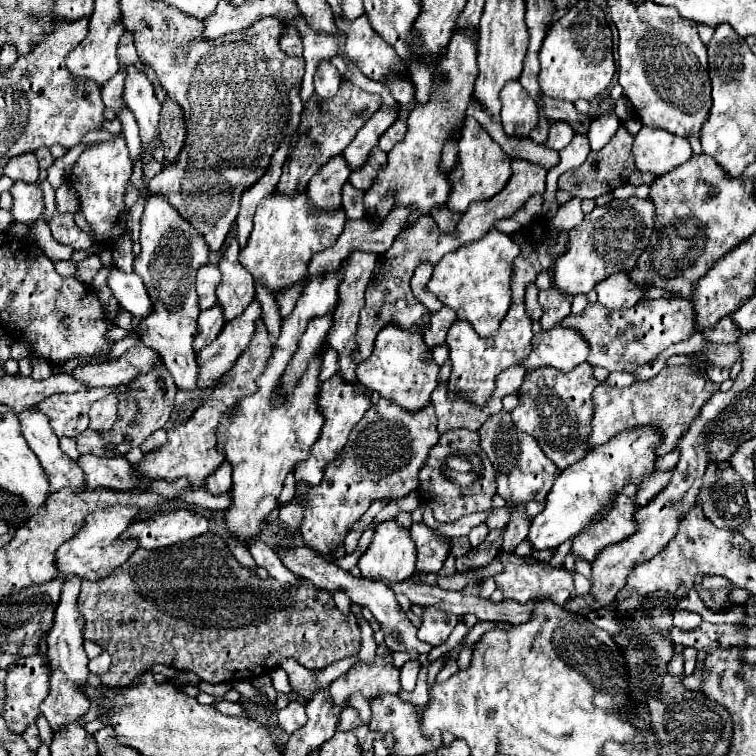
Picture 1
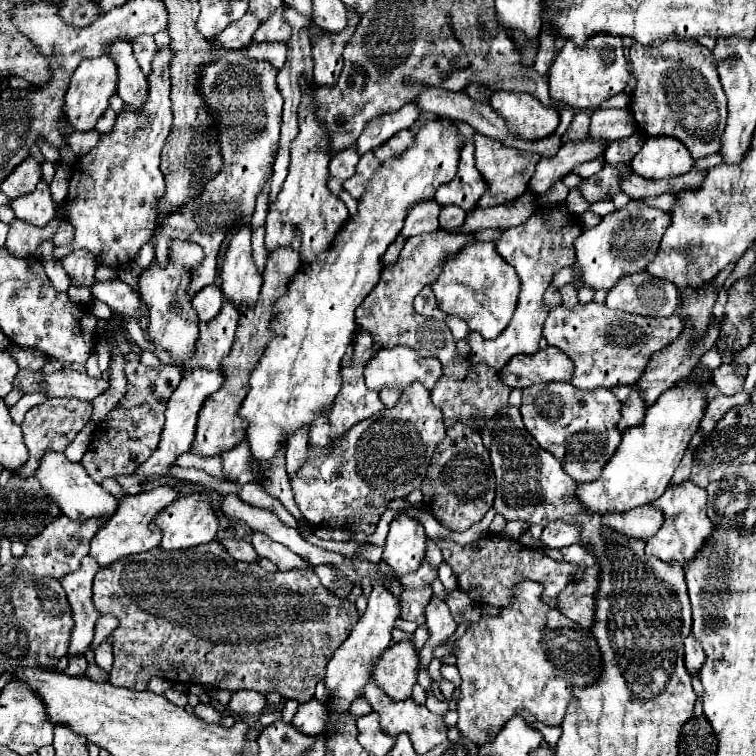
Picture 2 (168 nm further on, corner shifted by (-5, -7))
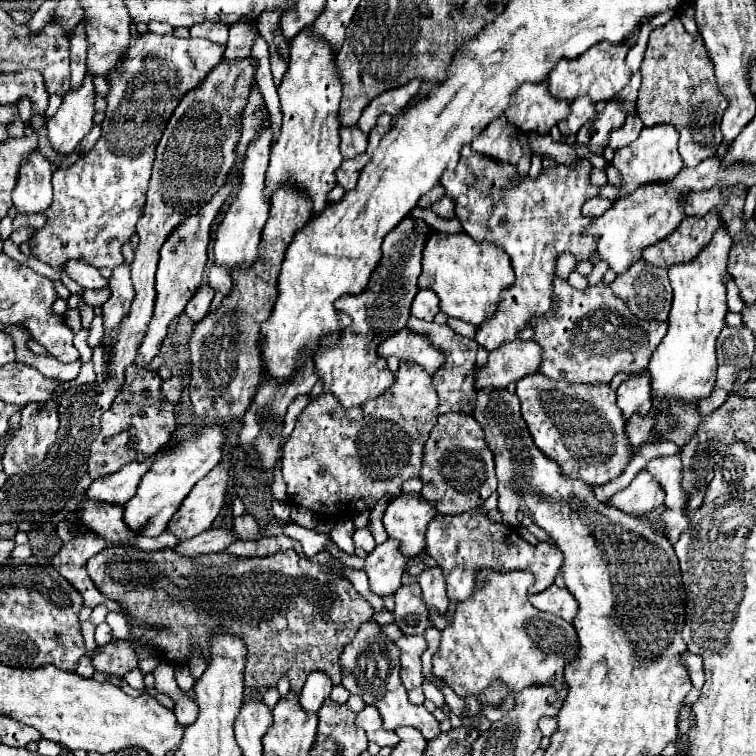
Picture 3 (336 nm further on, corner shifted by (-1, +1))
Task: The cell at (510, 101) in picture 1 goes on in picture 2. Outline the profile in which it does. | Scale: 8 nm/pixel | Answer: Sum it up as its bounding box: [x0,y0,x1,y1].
[491,91,559,141]

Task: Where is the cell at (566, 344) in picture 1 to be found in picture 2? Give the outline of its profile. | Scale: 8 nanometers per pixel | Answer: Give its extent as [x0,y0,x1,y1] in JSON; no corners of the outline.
[499,347,573,389]

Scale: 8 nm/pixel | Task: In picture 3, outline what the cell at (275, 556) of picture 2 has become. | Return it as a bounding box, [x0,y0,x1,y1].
[233,513,261,541]

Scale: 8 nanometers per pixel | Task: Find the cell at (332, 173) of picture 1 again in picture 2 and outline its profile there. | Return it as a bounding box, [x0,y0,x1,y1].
[329,145,359,195]

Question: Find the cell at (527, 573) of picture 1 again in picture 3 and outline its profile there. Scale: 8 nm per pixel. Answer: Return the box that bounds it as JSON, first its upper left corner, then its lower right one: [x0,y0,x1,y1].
[425,507,563,601]

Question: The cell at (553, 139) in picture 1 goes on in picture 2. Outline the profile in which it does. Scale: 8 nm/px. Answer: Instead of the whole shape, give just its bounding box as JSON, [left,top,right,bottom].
[563,111,591,143]

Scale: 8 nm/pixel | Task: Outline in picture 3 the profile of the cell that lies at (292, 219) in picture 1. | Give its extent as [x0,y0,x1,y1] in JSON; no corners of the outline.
[265,29,343,217]

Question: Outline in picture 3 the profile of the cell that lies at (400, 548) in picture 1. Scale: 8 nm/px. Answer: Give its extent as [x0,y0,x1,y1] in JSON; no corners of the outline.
[383,495,437,557]

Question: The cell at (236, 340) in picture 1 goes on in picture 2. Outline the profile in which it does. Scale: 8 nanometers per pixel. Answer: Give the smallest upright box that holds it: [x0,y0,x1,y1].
[117,369,223,495]

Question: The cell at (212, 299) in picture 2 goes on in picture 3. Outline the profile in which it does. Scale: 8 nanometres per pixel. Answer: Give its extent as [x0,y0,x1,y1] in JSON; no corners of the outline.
[185,285,213,323]

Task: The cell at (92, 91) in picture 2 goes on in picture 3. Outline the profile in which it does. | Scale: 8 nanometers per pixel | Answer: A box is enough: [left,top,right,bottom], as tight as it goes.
[47,73,95,153]

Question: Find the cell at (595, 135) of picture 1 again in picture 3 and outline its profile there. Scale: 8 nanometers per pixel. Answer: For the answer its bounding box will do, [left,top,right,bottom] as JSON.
[441,149,599,351]

